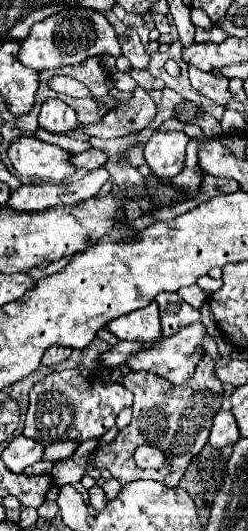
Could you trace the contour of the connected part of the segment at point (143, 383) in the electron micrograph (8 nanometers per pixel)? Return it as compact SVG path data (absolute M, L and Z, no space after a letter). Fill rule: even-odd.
M204 355L200 365L196 367L196 373L182 385L172 385L170 381L158 377L156 373L148 373L148 371L128 373L124 377L122 385L134 393L132 421L126 429L122 429L116 435L116 439L110 445L104 445L96 453L90 455L90 465L98 467L98 469L108 469L112 473L112 477L120 479L122 485L128 481L134 481L134 479L154 479L168 487L176 487L178 481L182 479L190 459L206 445L208 433L212 427L212 419L220 411L220 405L222 405L224 391L222 391L222 383L214 375L212 359L208 355ZM138 445L154 445L154 447L162 449L168 455L170 465L164 469L158 469L158 471L152 469L150 477L146 477L146 471L138 469L132 459L134 449Z

